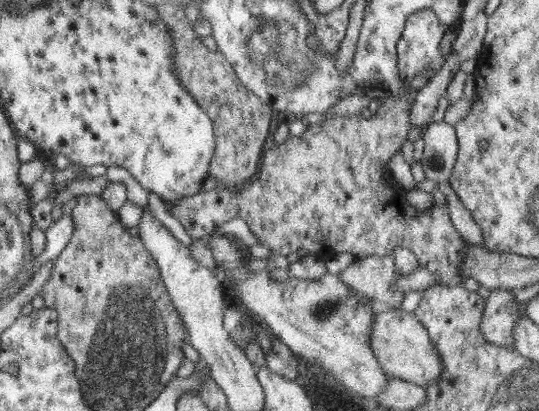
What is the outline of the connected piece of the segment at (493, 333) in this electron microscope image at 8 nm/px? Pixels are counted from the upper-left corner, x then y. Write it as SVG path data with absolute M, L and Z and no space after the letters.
M495 288L485 300L481 333L498 346L514 347L514 327L521 318L522 306L514 299L512 289Z

